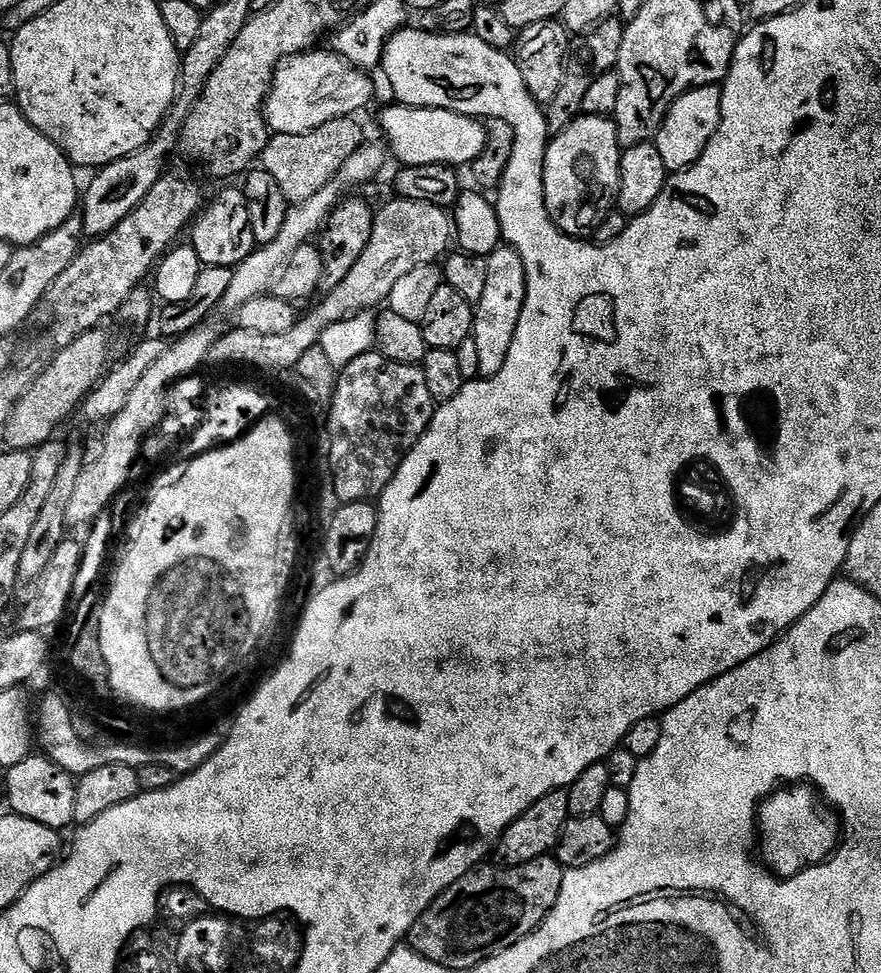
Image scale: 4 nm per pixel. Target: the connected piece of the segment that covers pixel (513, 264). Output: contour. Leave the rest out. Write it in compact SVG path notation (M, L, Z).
M512 247L495 248L487 257L486 290L474 306L471 338L478 346L478 366L484 378L498 374L506 366L506 354L510 354L510 342L514 342L514 330L518 330L518 318L522 318L528 289L526 266L522 266L522 258L518 258Z

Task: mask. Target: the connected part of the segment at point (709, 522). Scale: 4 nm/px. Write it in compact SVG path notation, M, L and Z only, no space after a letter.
M691 456L676 468L676 476L672 476L672 505L676 507L676 516L680 516L680 524L688 532L696 532L696 536L728 536L736 528L736 520L740 520L740 496L736 496L736 488L732 488L732 480L724 476L720 464L709 456Z

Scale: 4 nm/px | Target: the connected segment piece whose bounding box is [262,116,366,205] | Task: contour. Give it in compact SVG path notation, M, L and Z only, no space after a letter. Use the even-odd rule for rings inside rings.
M343 116L326 122L326 126L318 126L306 134L275 134L264 147L262 168L278 182L282 194L289 205L306 202L306 198L314 198L322 186L326 186L336 177L338 170L366 142L364 128L359 119Z

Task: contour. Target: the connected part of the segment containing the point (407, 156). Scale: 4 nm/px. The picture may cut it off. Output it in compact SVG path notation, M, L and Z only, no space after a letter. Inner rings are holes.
M399 102L393 103L393 105L393 108L388 108L385 110L384 113L381 114L380 128L382 131L384 131L385 138L383 137L383 139L386 141L387 147L390 149L391 155L393 152L393 154L401 160L399 162L401 165L430 166L431 164L446 164L449 166L461 166L460 164L464 164L464 166L468 166L471 165L472 161L478 158L478 154L482 154L482 150L486 146L484 124L481 123L481 121L477 119L477 117L471 114L465 114L463 111L453 110L451 108L411 108L409 104L401 104Z

